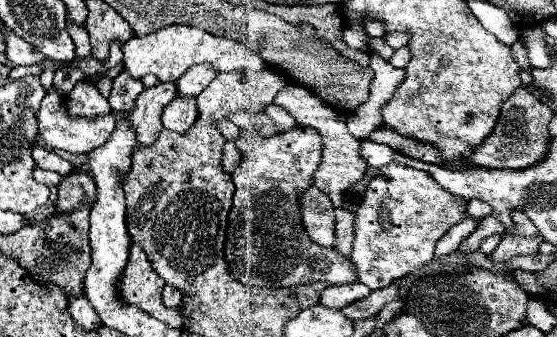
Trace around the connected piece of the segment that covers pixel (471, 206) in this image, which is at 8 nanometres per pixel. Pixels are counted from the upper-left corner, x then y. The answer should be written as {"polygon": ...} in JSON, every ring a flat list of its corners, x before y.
{"polygon":[[470,200,470,202,468,202,468,210,470,210,470,216,472,216,472,218,478,218,478,220,482,220,482,218,488,216,488,214,492,214,490,204,486,204,486,202,482,202,482,200]]}

